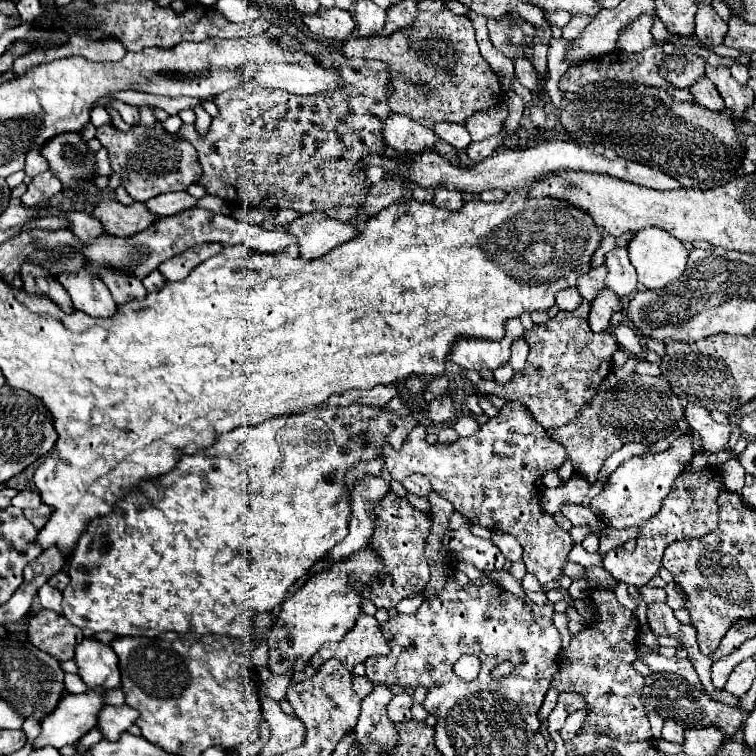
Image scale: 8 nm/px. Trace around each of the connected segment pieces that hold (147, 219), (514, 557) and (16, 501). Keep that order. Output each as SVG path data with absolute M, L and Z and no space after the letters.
M104 200L100 202L92 216L100 218L104 228L108 228L108 234L118 238L132 238L134 234L150 228L158 216L148 210L146 204L134 202L130 206L120 204L118 200Z
M494 532L492 542L502 550L502 554L506 556L508 562L520 562L522 560L522 548L514 536L504 534L504 532Z
M20 490L14 498L12 498L12 506L18 506L18 508L38 508L42 504L38 492L34 490Z

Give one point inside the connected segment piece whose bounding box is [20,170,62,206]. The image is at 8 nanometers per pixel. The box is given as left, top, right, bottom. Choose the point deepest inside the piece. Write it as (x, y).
(44, 186)

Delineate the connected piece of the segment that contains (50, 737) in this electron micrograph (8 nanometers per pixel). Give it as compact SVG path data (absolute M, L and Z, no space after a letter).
M102 686L82 694L66 694L64 700L60 700L60 708L56 708L56 712L44 720L42 732L34 740L32 748L50 744L60 750L62 746L76 744L88 730L96 726L98 714L106 706L104 694L106 690Z

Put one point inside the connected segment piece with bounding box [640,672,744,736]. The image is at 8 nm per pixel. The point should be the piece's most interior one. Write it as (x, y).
(670, 695)

